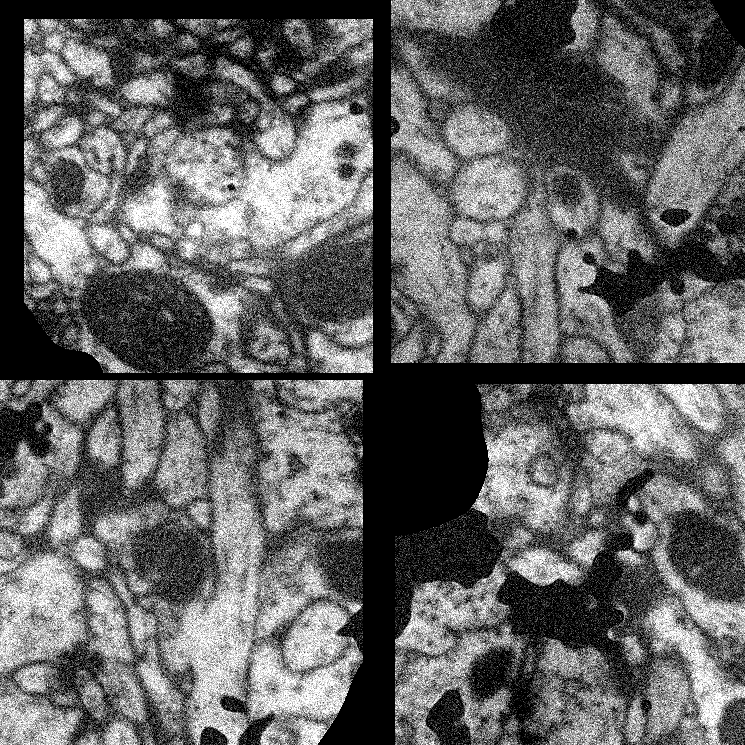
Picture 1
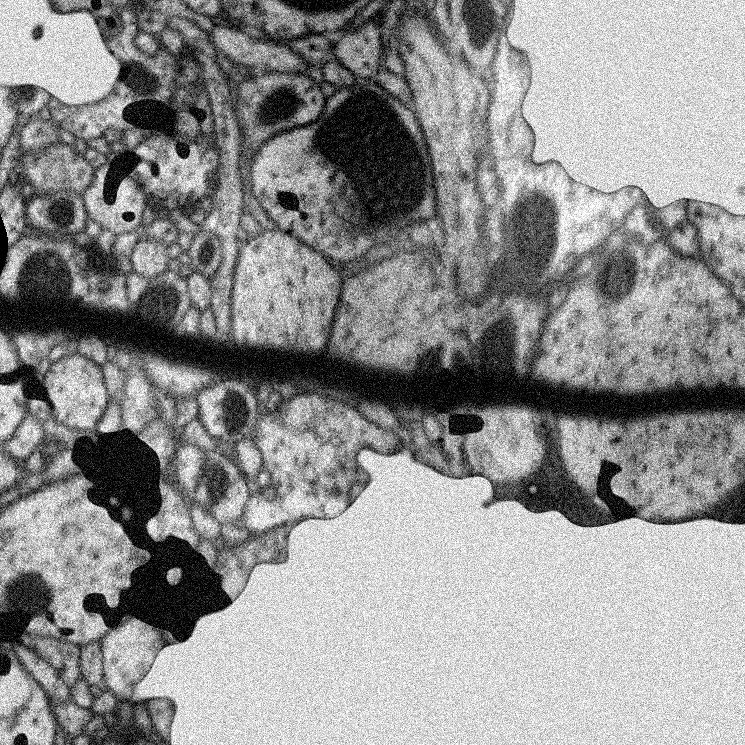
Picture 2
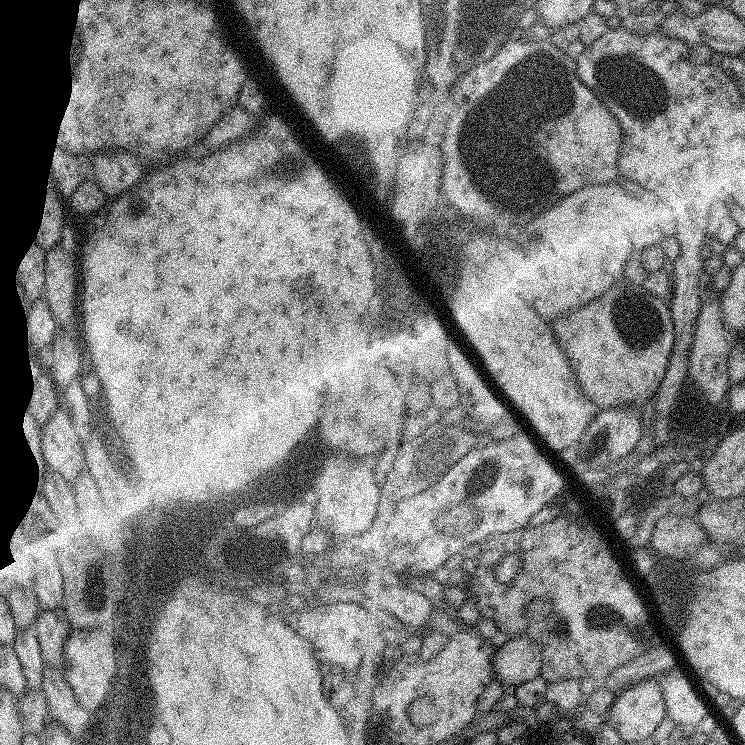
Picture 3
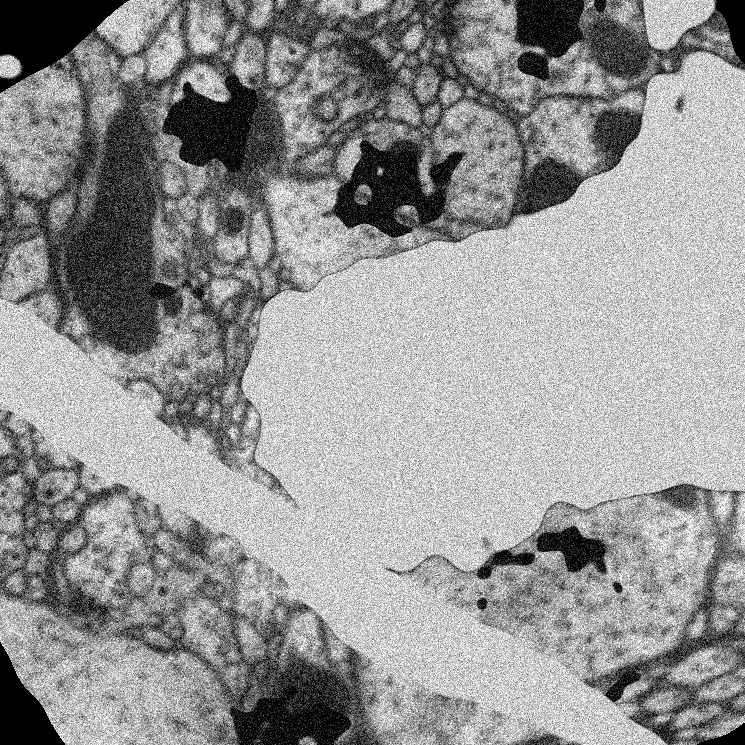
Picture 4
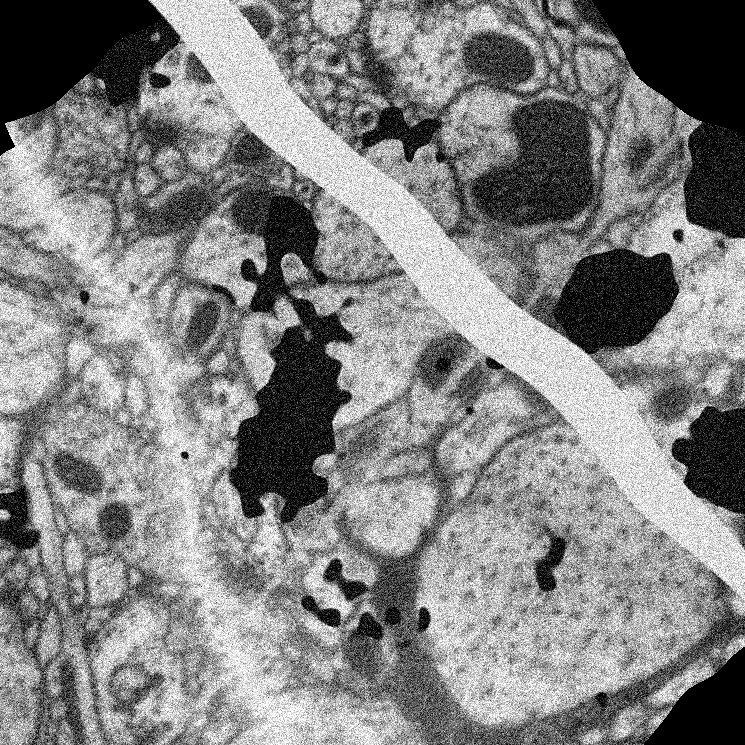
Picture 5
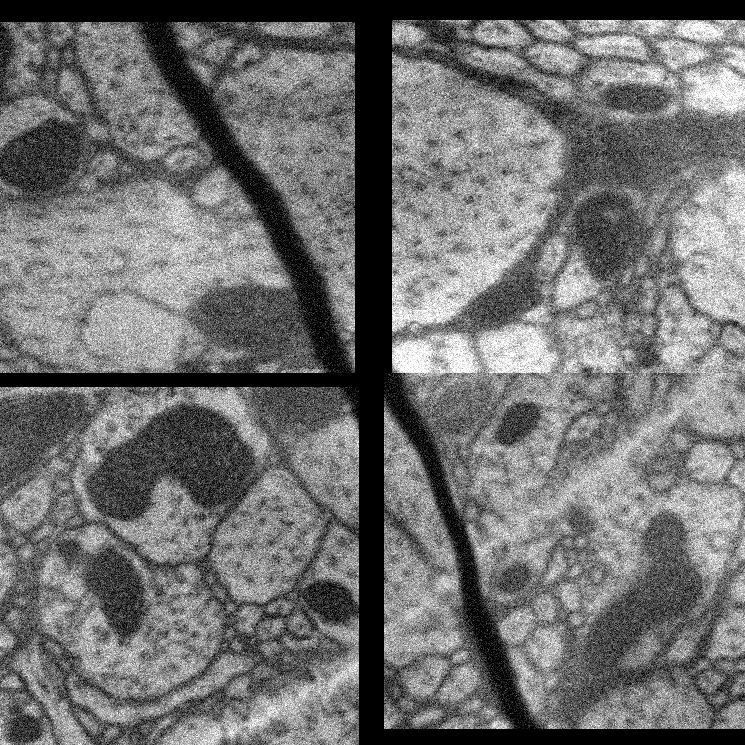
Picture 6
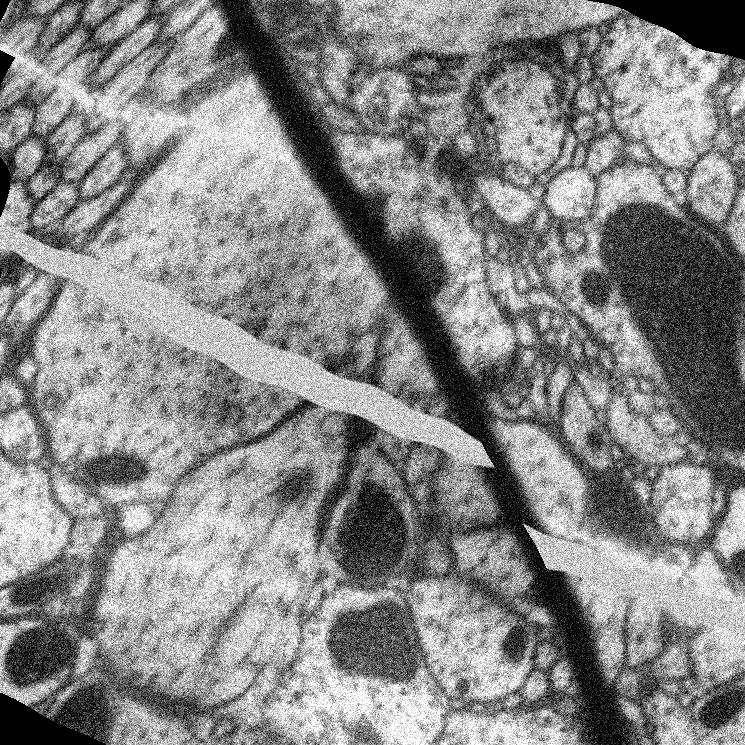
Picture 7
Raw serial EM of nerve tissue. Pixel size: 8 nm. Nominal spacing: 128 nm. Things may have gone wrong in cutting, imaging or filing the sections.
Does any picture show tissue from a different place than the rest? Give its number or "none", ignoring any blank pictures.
1

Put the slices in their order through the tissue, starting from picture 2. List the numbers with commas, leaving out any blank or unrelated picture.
2, 5, 3, 6, 4, 7

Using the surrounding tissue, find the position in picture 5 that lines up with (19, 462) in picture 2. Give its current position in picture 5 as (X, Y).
(12, 253)

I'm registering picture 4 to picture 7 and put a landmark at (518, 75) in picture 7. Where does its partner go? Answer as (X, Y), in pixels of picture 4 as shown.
(95, 590)

